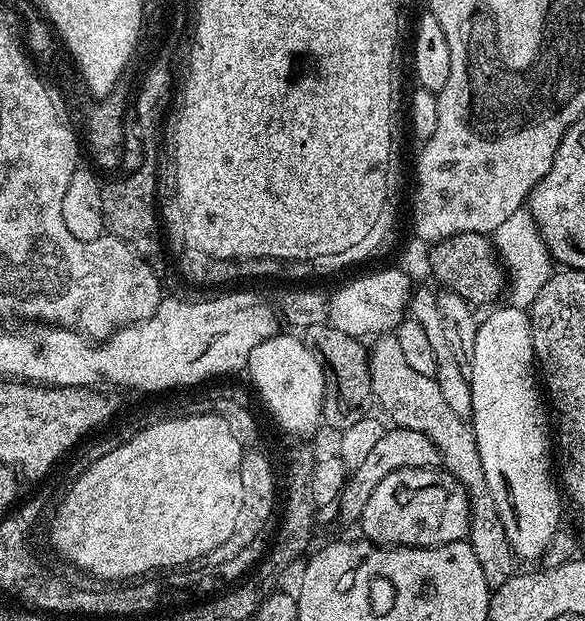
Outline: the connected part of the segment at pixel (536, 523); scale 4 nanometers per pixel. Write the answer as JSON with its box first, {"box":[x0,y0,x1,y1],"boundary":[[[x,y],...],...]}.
{"box":[468,305,564,561],"boundary":[[[513,305],[502,306],[495,306],[491,310],[495,311],[478,324],[476,350],[468,372],[472,393],[470,415],[476,445],[480,449],[480,465],[484,465],[484,481],[488,481],[492,501],[496,501],[500,521],[504,521],[508,541],[519,560],[538,561],[548,549],[552,537],[563,526],[564,495],[556,482],[556,459],[552,454],[552,419],[548,414],[543,392],[540,390],[539,376],[536,374],[530,316],[523,308]]]}

